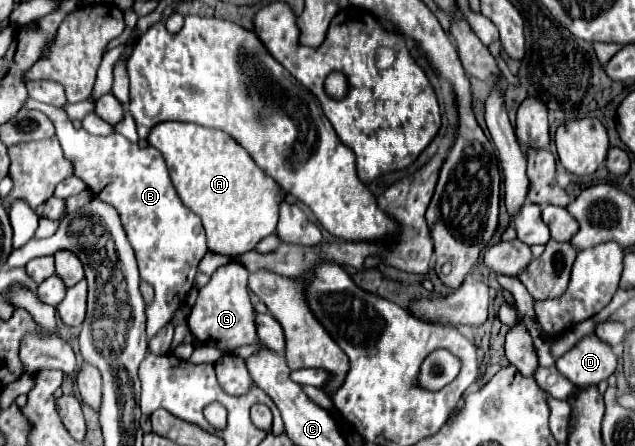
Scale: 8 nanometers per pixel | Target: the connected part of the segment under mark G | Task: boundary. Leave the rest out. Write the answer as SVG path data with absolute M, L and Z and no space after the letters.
M228 263L220 267L210 283L200 289L200 295L190 311L190 331L202 343L232 353L238 347L254 345L258 341L254 327L254 307L248 297L248 275L250 271L240 263Z

